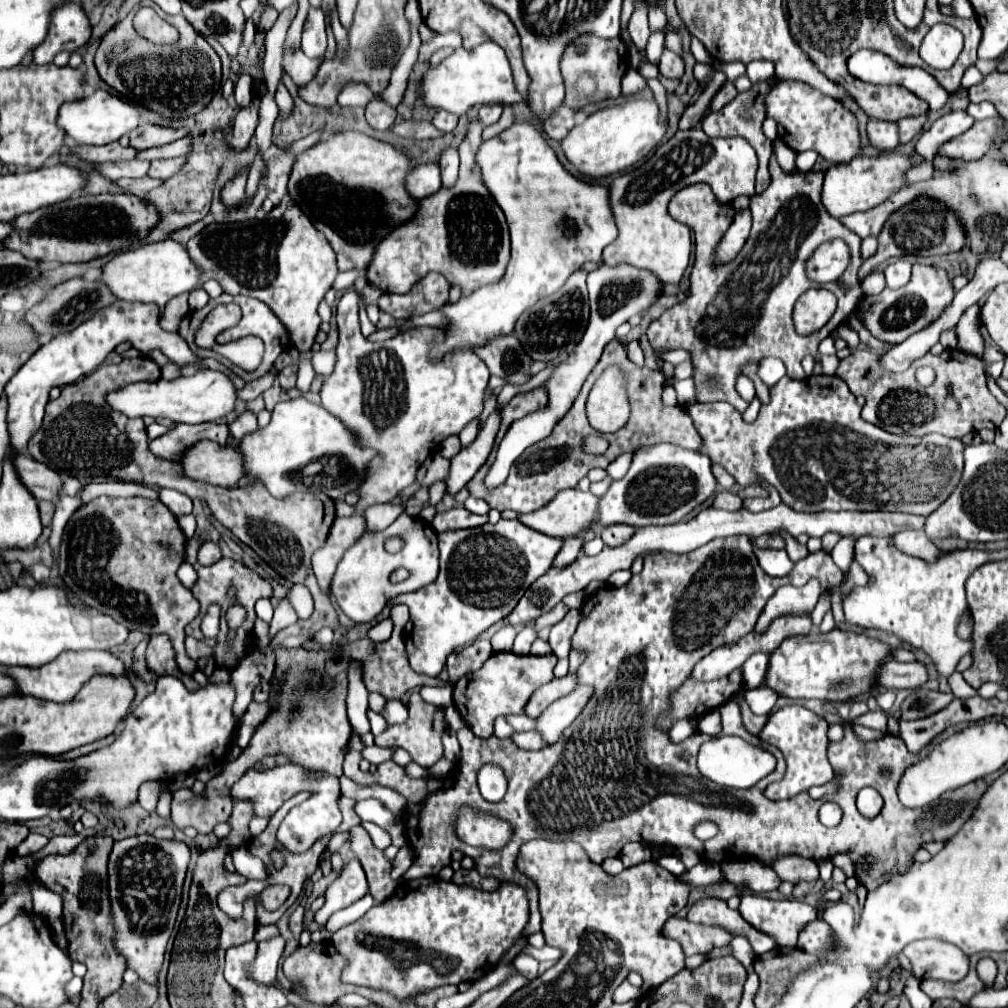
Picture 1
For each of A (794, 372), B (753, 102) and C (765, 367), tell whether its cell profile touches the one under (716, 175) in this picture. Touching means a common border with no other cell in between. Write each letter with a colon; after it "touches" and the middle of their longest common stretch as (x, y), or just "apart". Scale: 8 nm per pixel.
A: touches (687, 186)
B: touches (746, 140)
C: apart

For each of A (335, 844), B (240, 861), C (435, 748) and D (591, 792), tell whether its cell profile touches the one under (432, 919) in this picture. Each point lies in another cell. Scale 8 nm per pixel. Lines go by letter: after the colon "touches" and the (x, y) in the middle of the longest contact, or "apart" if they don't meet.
A: apart
B: apart
C: apart
D: touches (516, 942)

